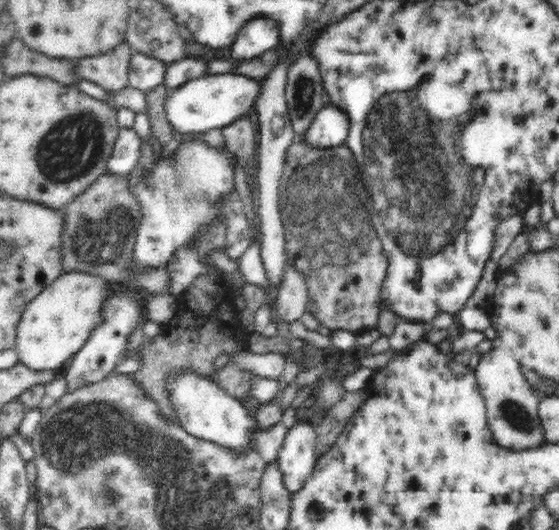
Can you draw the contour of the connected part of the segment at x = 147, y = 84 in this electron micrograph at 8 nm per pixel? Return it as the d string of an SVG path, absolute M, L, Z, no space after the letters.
M133 52L130 58L128 85L149 92L165 83L168 64L140 52Z

